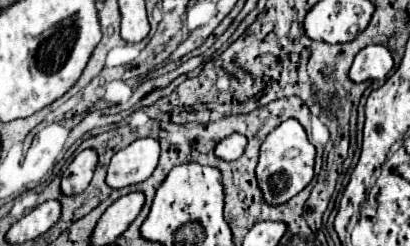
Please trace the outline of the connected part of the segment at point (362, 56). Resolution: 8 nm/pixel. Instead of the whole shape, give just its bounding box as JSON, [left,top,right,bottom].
[349,45,393,83]

